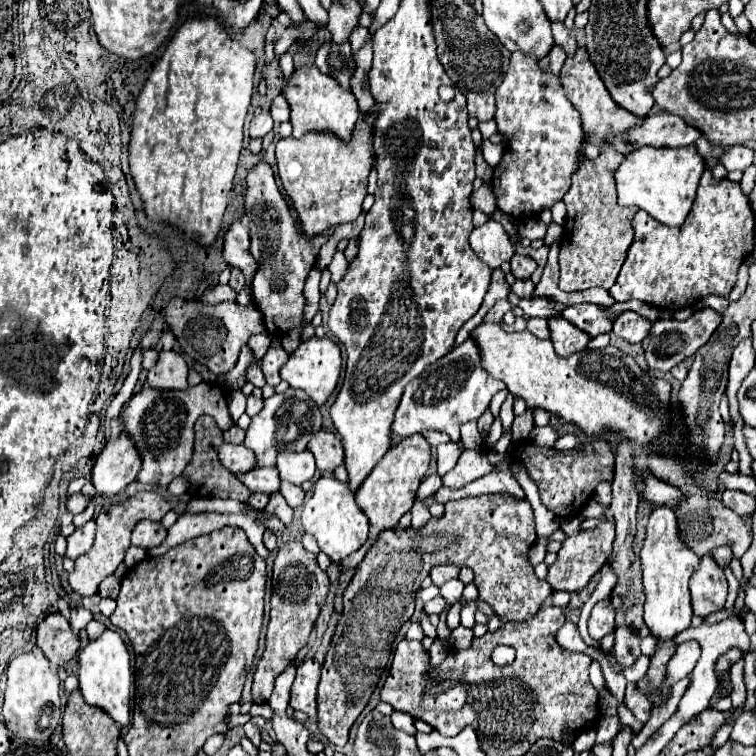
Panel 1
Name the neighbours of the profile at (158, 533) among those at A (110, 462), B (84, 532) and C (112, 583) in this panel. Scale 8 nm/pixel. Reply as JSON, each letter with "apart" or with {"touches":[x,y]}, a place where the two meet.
{"A":"apart","B":"apart","C":"apart"}

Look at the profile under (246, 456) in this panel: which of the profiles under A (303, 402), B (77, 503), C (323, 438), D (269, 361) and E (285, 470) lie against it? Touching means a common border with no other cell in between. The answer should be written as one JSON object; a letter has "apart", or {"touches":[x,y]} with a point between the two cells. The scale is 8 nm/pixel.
{"A":{"touches":[251,451]},"B":"apart","C":"apart","D":"apart","E":"apart"}

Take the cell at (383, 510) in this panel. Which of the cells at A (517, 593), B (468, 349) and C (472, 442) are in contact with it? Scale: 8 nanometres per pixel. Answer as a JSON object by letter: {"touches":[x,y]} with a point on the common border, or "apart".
{"A":{"touches":[386,529]},"B":{"touches":[411,435]},"C":"apart"}

